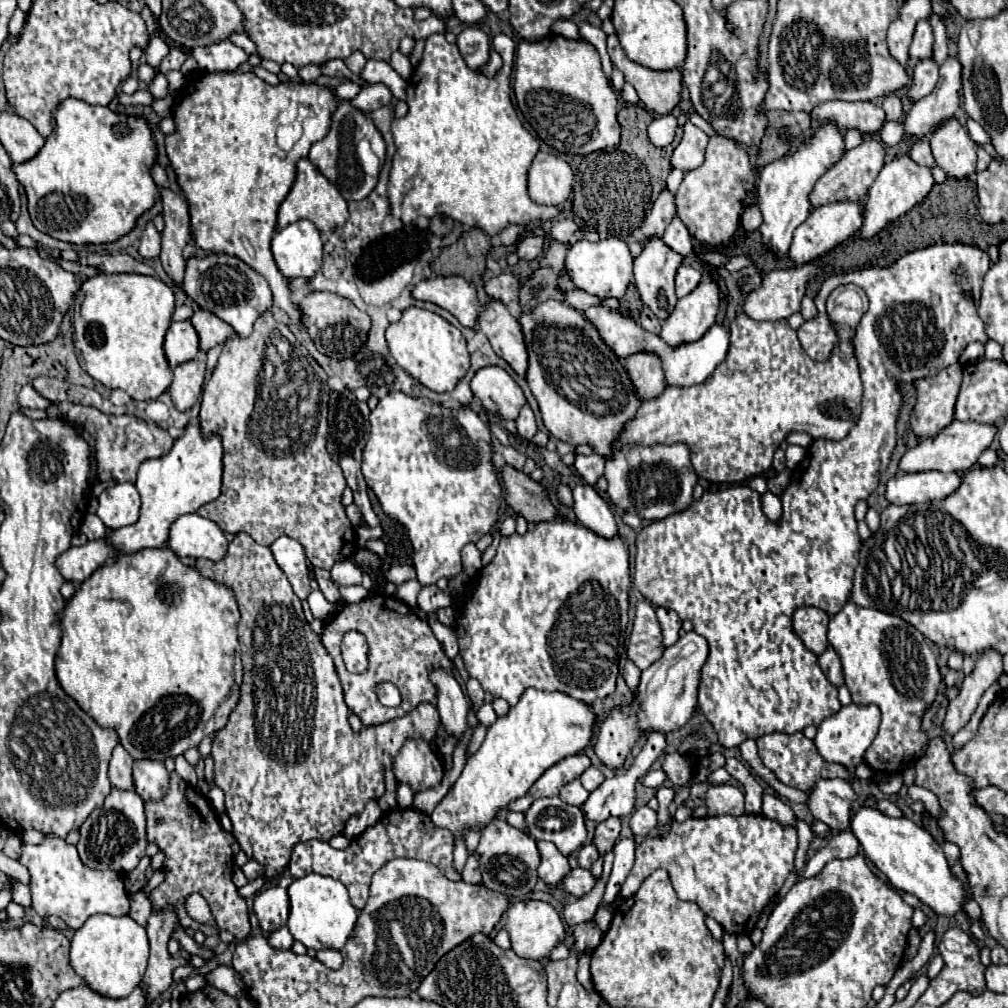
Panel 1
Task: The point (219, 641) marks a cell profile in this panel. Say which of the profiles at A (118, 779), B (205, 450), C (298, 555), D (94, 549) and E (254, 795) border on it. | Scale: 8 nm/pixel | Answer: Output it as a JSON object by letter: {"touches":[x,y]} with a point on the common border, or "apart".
{"A":{"touches":[127,751]},"B":{"touches":[140,550]},"C":"apart","D":{"touches":[97,568]},"E":{"touches":[233,594]}}

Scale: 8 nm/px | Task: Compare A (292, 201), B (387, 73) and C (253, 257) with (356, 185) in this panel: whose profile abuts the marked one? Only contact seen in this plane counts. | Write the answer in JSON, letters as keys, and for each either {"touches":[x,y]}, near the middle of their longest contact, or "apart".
{"A":{"touches":[327,179]},"B":"apart","C":{"touches":[327,131]}}

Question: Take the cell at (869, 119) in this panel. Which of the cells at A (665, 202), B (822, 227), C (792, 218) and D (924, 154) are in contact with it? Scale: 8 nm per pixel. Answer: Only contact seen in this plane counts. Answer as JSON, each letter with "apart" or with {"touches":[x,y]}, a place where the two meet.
{"A":"apart","B":"apart","C":{"touches":[831,122]},"D":"apart"}

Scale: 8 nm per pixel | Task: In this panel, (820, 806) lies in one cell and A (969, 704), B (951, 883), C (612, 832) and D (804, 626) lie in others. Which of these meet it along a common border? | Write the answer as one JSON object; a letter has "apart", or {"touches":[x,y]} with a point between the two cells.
{"A":"apart","B":{"touches":[849,821]},"C":"apart","D":"apart"}

